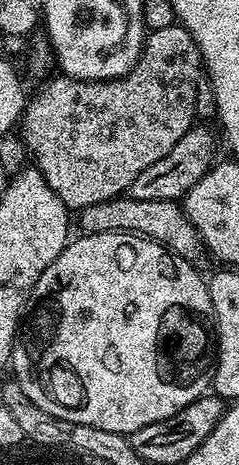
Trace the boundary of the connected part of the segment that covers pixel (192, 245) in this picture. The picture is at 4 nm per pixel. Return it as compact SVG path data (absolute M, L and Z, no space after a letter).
M123 195L114 197L111 201L89 205L80 210L76 217L83 234L87 233L136 233L149 237L152 241L159 241L170 252L182 257L185 261L193 262L194 257L204 253L202 240L194 224L188 219L185 208L177 200L139 200Z

